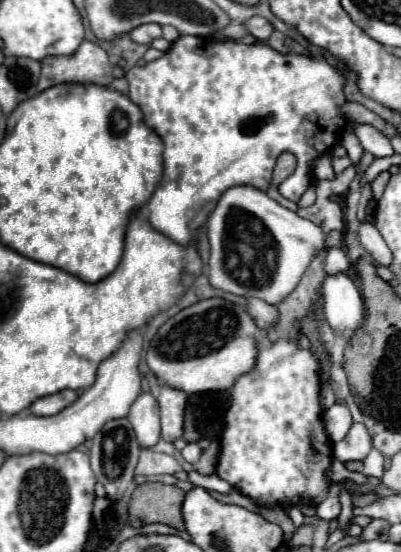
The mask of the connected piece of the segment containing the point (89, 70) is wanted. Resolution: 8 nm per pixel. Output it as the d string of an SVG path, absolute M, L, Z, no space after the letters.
M82 42L82 46L70 56L50 56L42 60L42 74L38 90L46 90L62 82L94 82L110 86L114 80L108 54L94 42Z

